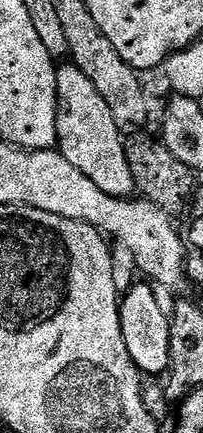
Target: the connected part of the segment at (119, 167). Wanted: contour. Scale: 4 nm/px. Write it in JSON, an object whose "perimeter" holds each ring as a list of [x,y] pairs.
{"perimeter":[[[72,64],[58,65],[55,70],[55,89],[57,92],[57,145],[56,149],[67,160],[67,164],[83,172],[99,192],[105,192],[107,196],[116,198],[128,198],[134,193],[135,187],[131,168],[125,159],[125,145],[123,137],[117,129],[119,124],[114,119],[104,100],[95,92],[95,86]]]}

